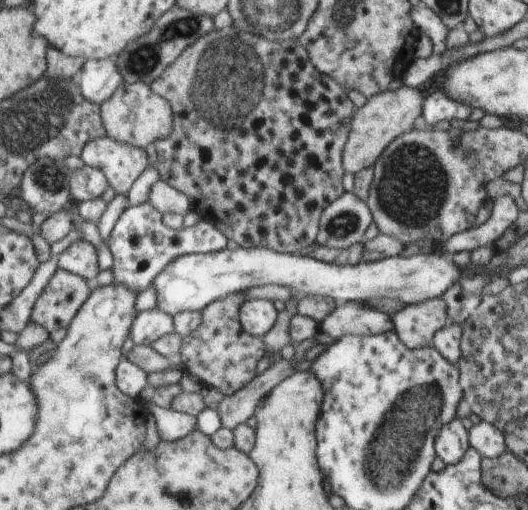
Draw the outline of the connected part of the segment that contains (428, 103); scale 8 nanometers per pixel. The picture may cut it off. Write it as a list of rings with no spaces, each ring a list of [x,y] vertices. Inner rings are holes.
[[[437,89],[424,101],[423,117],[428,124],[435,125],[442,120],[467,120],[473,108],[449,97],[442,89]]]

